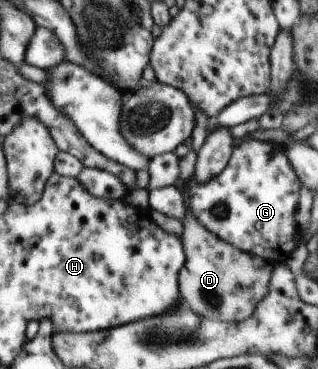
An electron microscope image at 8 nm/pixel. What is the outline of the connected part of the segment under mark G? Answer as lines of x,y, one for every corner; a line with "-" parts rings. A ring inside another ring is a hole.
250,139
232,149
232,158
220,174
206,183
198,182
194,176
187,180
183,188
183,201
196,220
206,227
215,237
232,245
243,253
264,259
271,266
281,265
296,246
296,222
294,210
299,195
300,178
296,178
294,168
276,143
260,142

